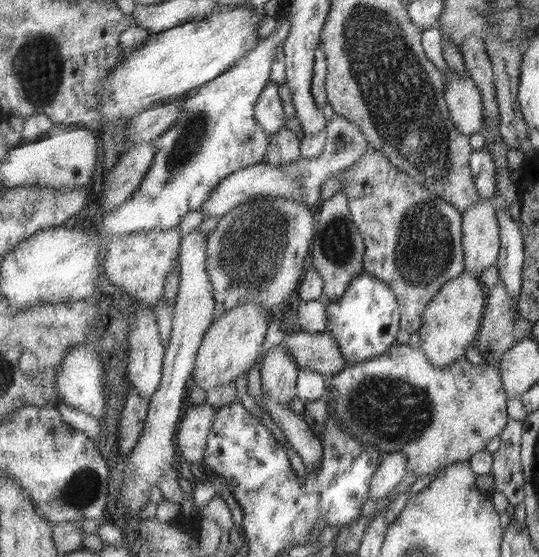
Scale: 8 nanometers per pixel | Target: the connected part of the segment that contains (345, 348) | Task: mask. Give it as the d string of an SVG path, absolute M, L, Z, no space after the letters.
M366 271L360 273L347 288L345 295L338 300L326 300L327 304L327 317L329 318L327 324L327 333L331 333L331 336L337 340L341 353L346 360L347 365L361 363L389 351L396 342L397 333L399 335L402 330L401 321L402 313L398 302L398 297L391 289L387 282L384 282L381 278L375 277L373 274L367 273Z

